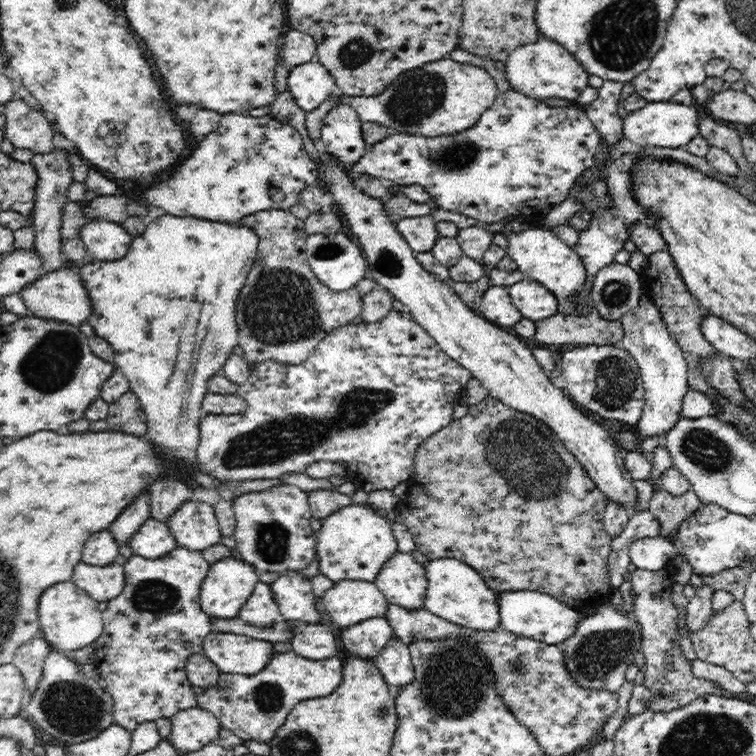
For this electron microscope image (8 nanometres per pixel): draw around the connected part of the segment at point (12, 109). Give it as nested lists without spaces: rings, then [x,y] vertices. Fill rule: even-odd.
[[[28,99],[9,101],[5,105],[5,137],[15,146],[34,154],[54,150],[54,125],[46,119],[42,109]]]

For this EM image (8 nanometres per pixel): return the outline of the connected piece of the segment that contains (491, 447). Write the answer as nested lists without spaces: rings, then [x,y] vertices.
[[[492,396],[486,397],[477,406],[469,408],[468,414],[460,420],[453,420],[450,425],[430,436],[419,447],[415,456],[415,473],[412,474],[407,488],[407,495],[400,499],[396,508],[396,522],[404,524],[408,532],[412,533],[416,550],[424,553],[429,560],[436,559],[460,559],[471,565],[480,573],[486,583],[496,591],[531,590],[548,593],[563,601],[570,608],[578,612],[594,610],[607,604],[612,593],[607,569],[608,556],[611,552],[613,538],[604,530],[603,518],[607,504],[604,495],[593,485],[593,481],[586,475],[576,456],[570,453],[557,439],[557,435],[532,416],[525,415],[500,402],[500,399]]]

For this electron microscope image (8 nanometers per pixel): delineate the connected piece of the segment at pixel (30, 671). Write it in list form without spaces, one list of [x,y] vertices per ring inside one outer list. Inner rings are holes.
[[[43,638],[26,641],[17,649],[12,664],[24,677],[26,696],[30,696],[38,688],[43,673],[43,664],[49,652],[50,645]]]

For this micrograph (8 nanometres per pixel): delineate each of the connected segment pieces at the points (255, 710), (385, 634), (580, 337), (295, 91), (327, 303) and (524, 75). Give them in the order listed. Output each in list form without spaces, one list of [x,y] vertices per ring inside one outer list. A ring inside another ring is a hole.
[[[293,650],[274,652],[264,670],[252,676],[221,673],[215,687],[197,696],[197,707],[211,712],[220,721],[221,728],[232,730],[243,741],[268,743],[296,704],[332,694],[340,687],[342,678],[343,663],[336,656],[308,660]]]
[[[385,617],[368,618],[342,629],[340,640],[356,657],[373,659],[393,636],[393,628]]]
[[[596,310],[587,315],[556,313],[535,321],[535,326],[533,338],[539,346],[619,345],[624,334],[620,320],[608,320]]]
[[[317,60],[291,68],[287,87],[296,104],[307,113],[338,91],[332,74]]]
[[[283,209],[253,213],[238,221],[256,231],[257,254],[239,292],[236,322],[239,346],[252,365],[265,360],[300,364],[313,348],[335,328],[350,323],[361,314],[364,294],[357,285],[336,291],[322,284],[313,273],[305,253],[305,221]]]
[[[538,38],[534,43],[525,44],[510,52],[505,62],[506,78],[517,94],[544,102],[546,98],[563,98],[574,101],[588,86],[588,72],[584,71],[572,54],[552,39]]]

